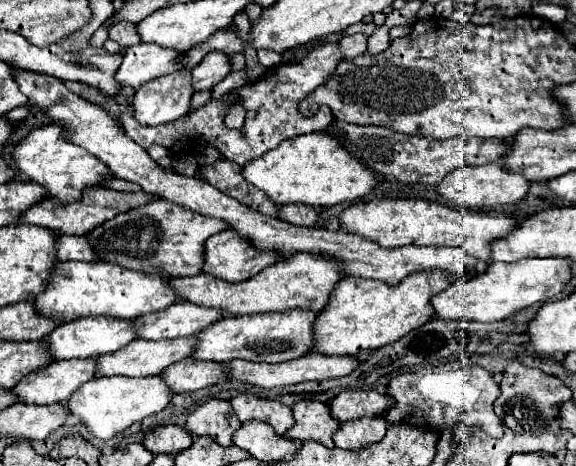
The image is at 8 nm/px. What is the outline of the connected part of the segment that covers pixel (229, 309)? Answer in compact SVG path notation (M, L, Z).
M291 256L267 266L257 276L245 282L223 282L207 274L197 274L189 278L175 278L169 288L177 294L181 302L191 302L205 308L219 308L227 316L243 314L267 314L267 312L287 312L295 308L319 312L331 294L331 288L339 282L339 272L331 260L315 260L315 256Z

